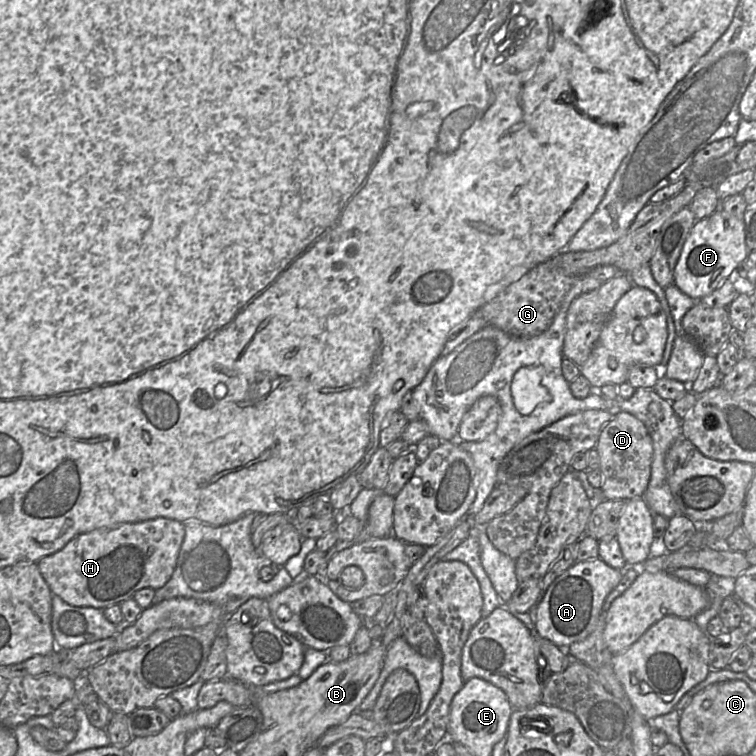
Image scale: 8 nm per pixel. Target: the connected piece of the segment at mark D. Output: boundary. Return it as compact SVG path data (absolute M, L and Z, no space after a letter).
M624 411L613 413L611 420L601 430L595 450L600 459L600 490L604 499L629 500L643 497L651 475L653 444L647 428L640 420Z

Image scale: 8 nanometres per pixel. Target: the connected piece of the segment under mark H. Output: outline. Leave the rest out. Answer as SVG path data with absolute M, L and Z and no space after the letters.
M158 517L141 522L124 523L80 534L61 550L43 557L36 564L52 595L59 596L72 606L102 610L133 598L140 589L149 587L157 590L163 587L175 570L184 537L184 524L175 519Z

